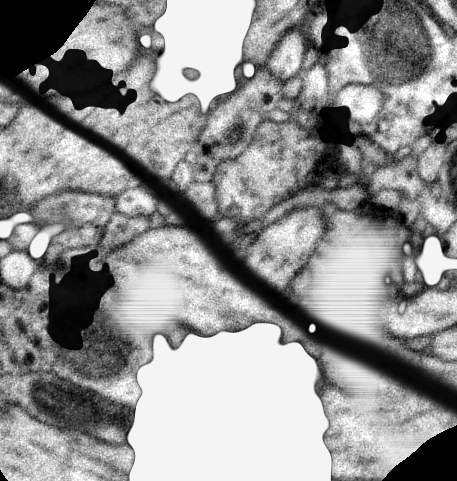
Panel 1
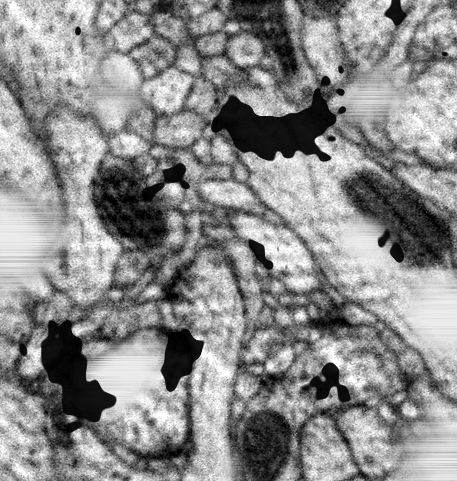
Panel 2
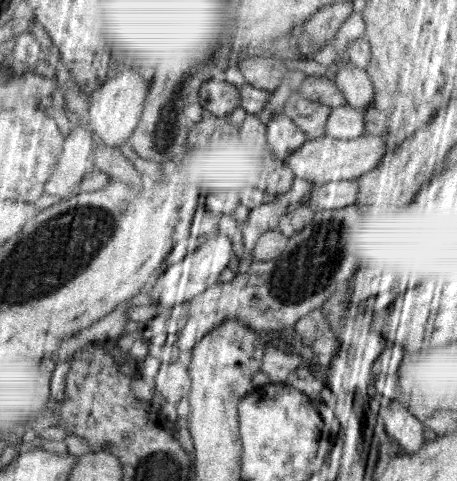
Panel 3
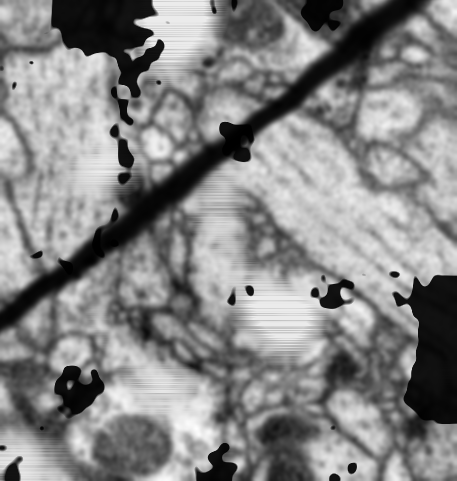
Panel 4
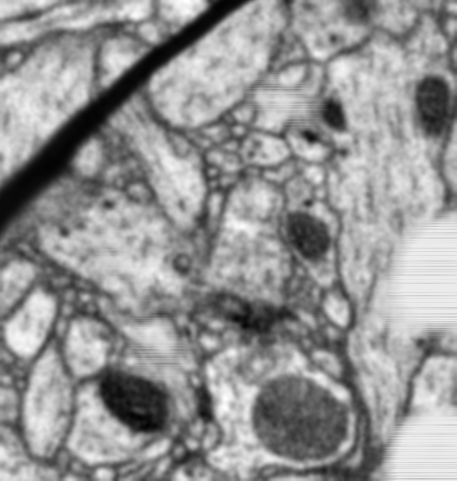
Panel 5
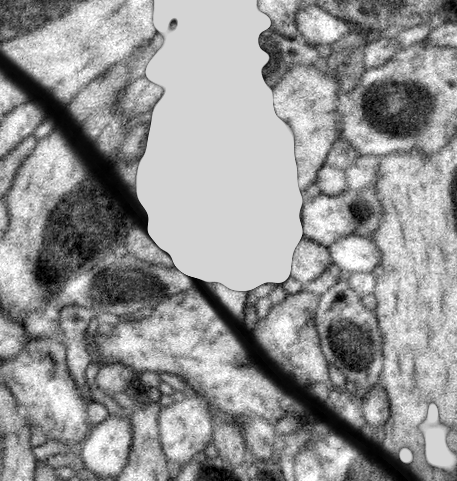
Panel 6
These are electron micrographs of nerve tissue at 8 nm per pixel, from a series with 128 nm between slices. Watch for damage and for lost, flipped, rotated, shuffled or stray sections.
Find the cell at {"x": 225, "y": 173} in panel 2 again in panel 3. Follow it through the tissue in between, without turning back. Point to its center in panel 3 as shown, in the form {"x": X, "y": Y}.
{"x": 265, "y": 217}

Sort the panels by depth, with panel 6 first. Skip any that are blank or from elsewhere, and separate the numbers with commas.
6, 5, 1, 4, 2, 3

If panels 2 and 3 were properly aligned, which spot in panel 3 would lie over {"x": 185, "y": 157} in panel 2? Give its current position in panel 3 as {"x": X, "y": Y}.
{"x": 264, "y": 208}

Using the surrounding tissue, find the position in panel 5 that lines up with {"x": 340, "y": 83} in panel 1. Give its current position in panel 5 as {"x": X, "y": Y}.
{"x": 291, "y": 350}

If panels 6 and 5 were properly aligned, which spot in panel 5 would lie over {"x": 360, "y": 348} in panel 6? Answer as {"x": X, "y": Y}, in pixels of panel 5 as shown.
{"x": 316, "y": 235}

